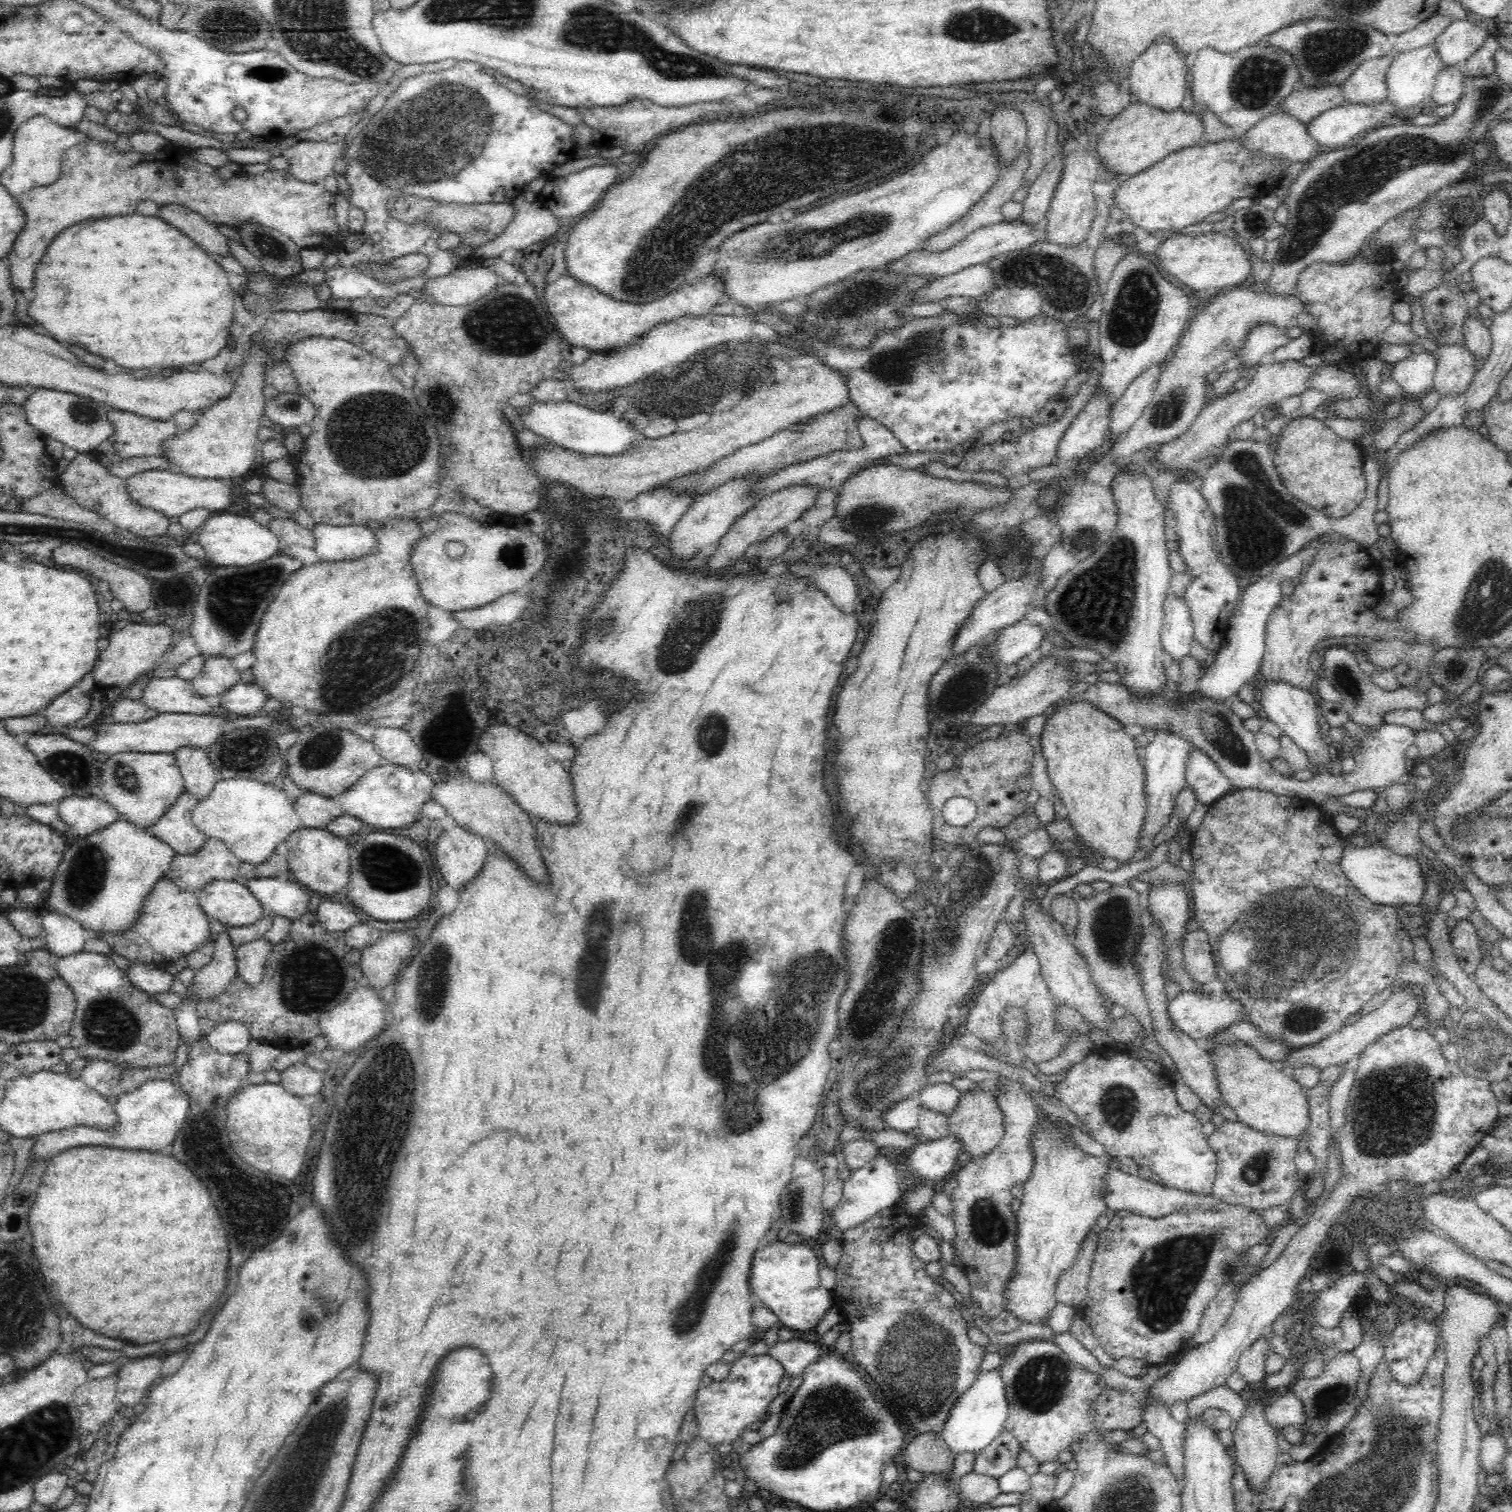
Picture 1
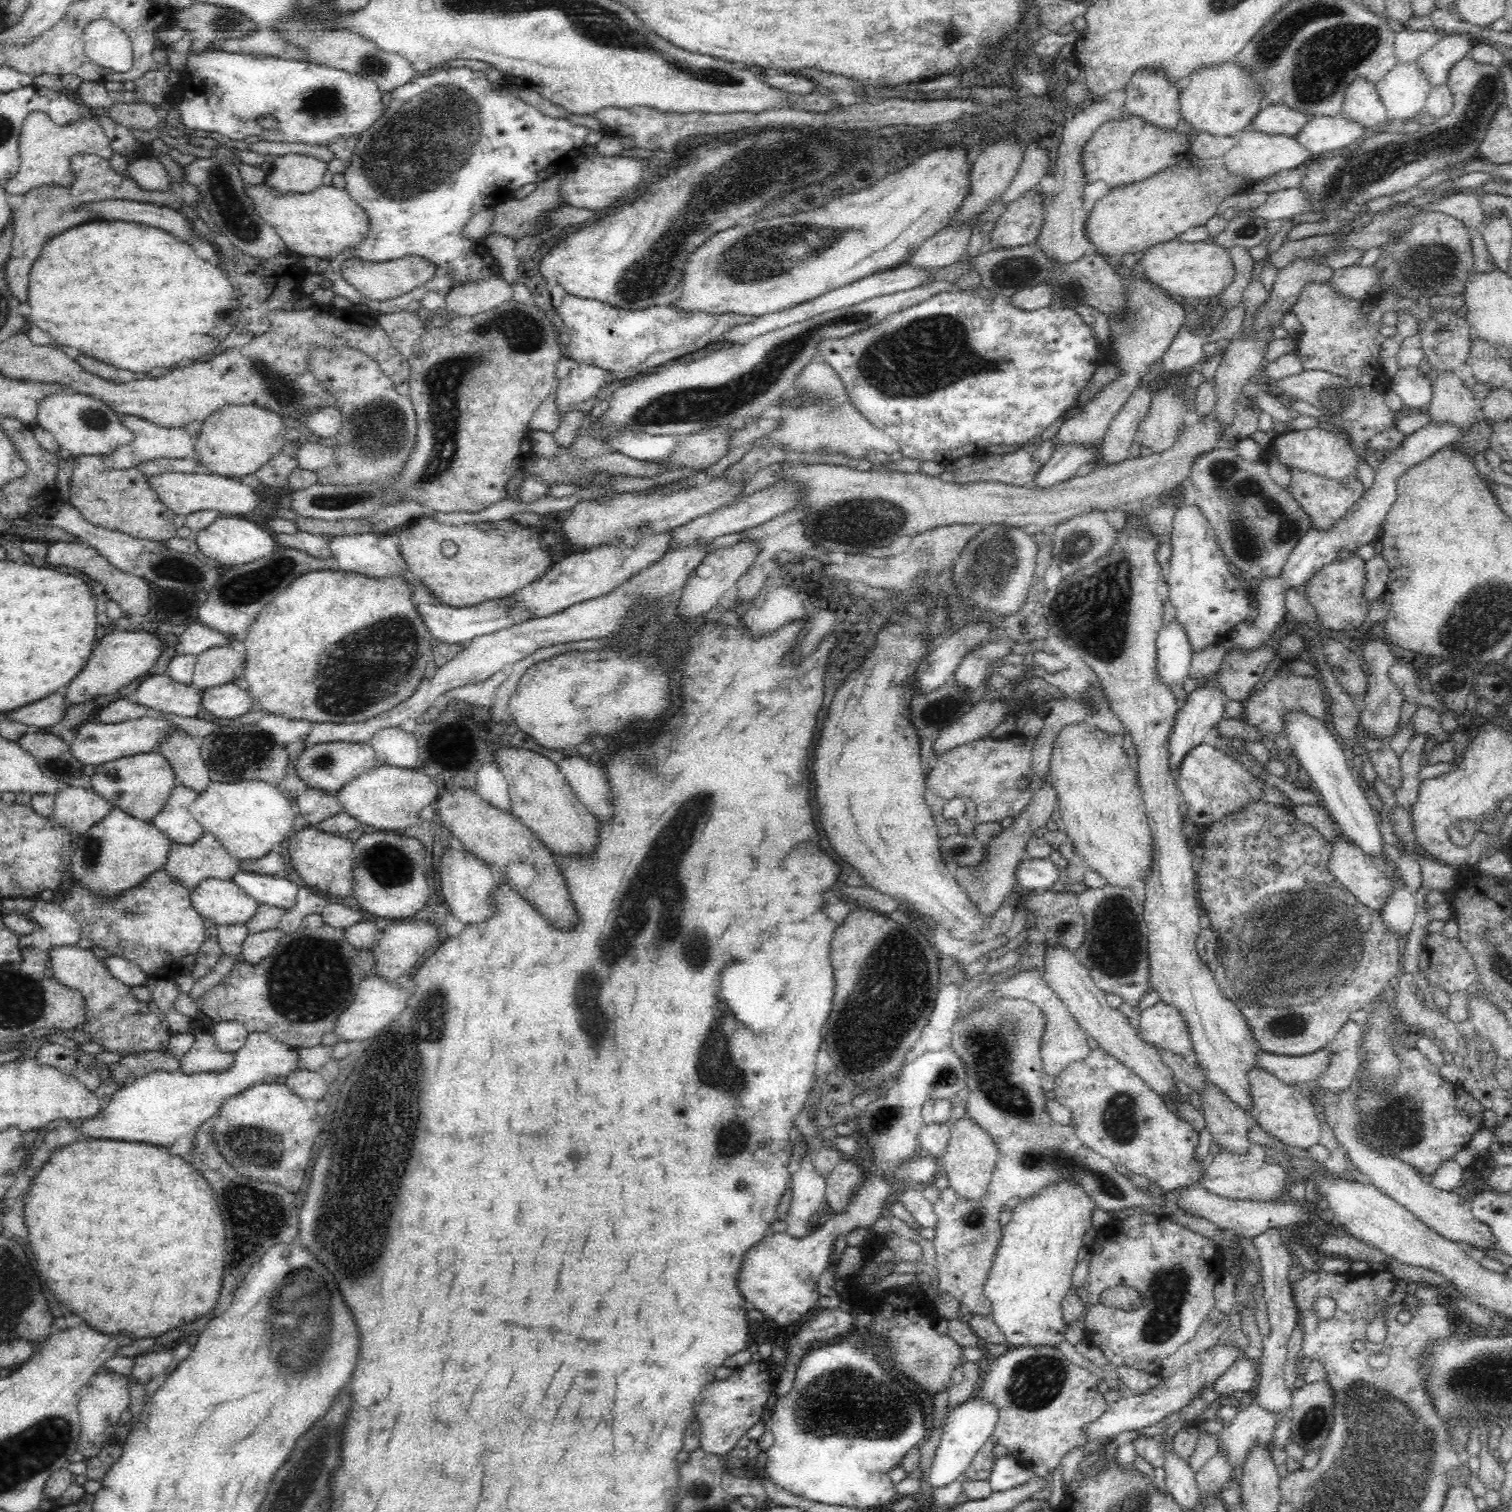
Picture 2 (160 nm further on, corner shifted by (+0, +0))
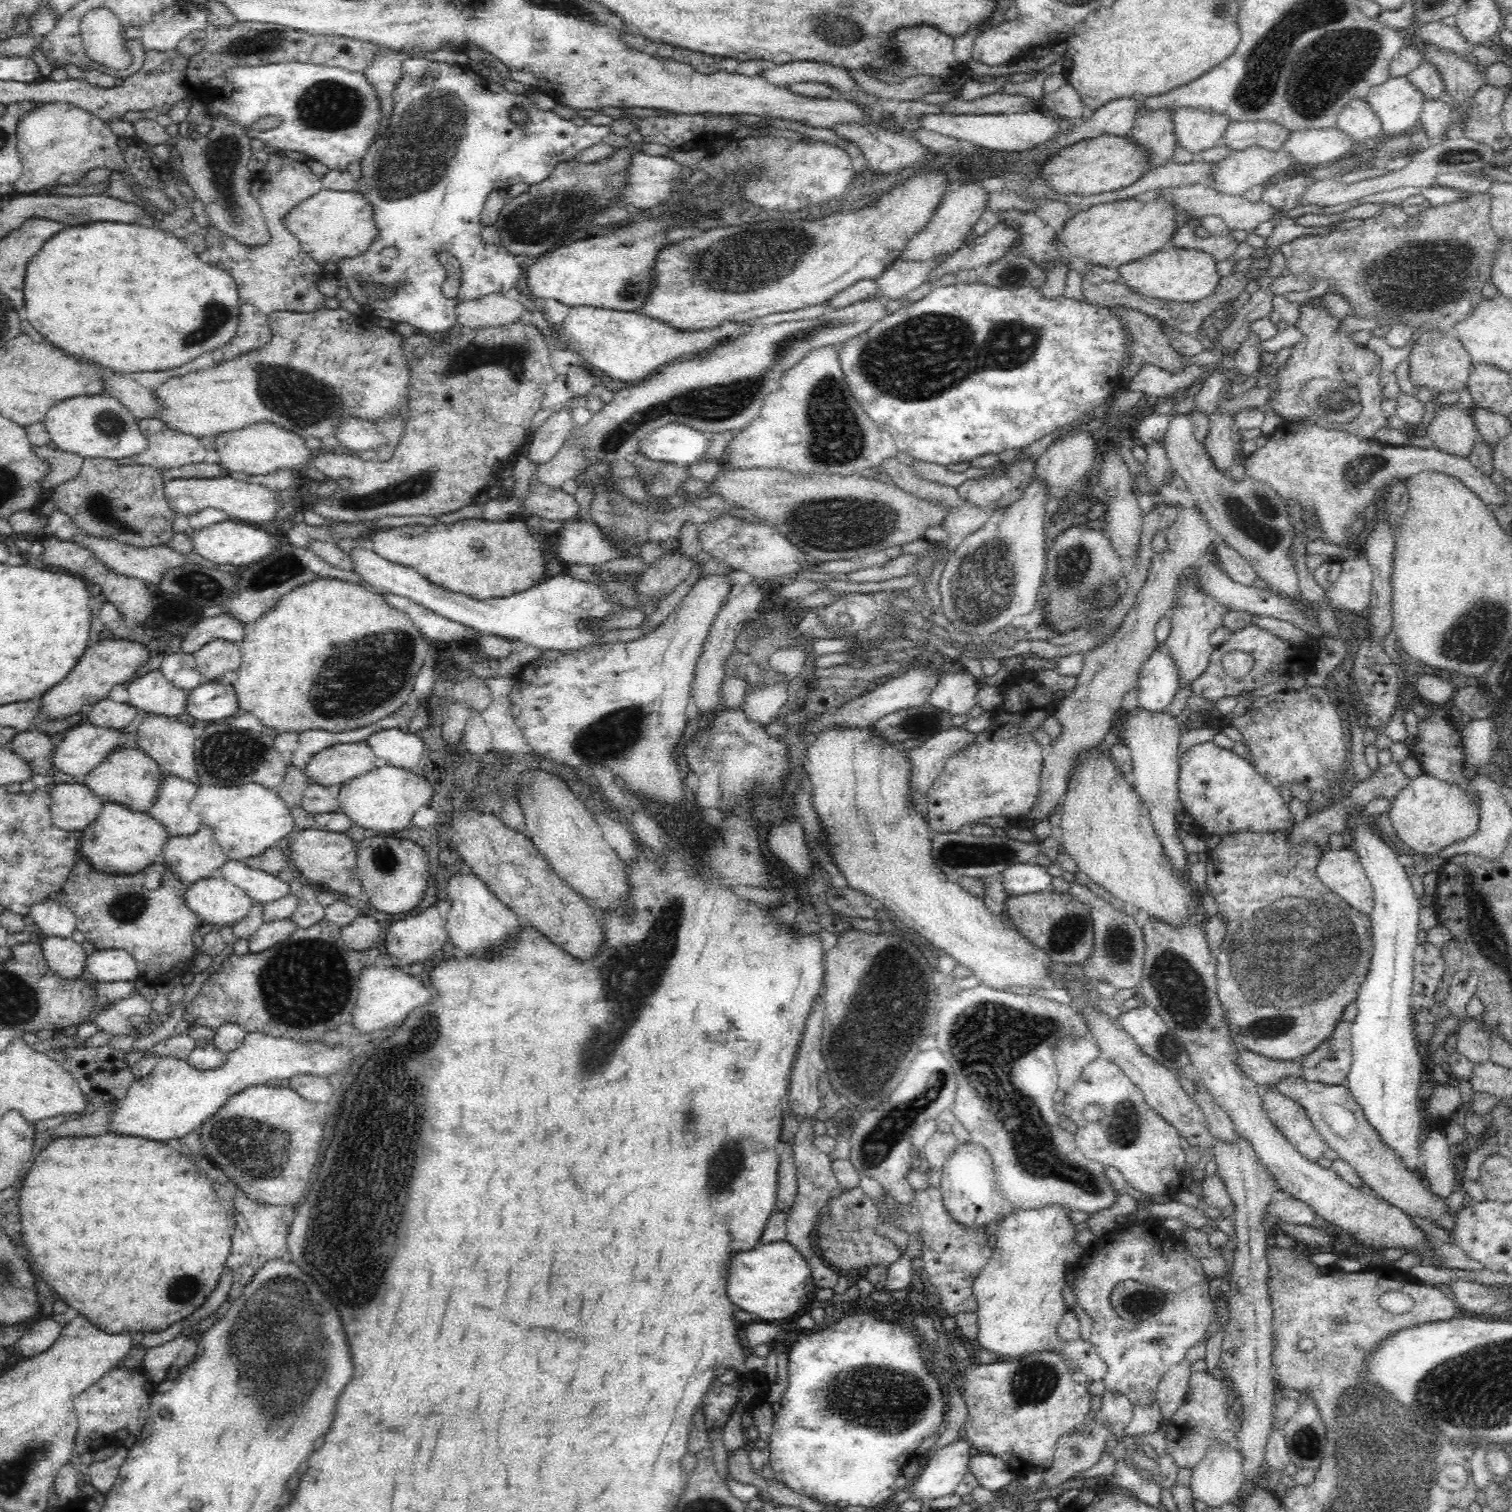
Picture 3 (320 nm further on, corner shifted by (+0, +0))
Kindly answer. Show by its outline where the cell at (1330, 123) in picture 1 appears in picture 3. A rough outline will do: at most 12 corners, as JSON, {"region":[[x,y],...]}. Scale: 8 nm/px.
{"region":[[1336,128],[1291,132],[1282,150],[1305,166],[1345,160]]}

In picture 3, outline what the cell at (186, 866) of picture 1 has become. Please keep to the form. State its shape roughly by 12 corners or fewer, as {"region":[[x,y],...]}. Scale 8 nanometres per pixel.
{"region":[[203,822],[170,835],[161,856],[189,884],[229,859]]}

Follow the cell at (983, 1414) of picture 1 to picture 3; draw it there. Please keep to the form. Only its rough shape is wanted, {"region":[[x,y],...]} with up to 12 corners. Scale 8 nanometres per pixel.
{"region":[[957,1438],[923,1464],[910,1499],[924,1511],[968,1473],[970,1442]]}

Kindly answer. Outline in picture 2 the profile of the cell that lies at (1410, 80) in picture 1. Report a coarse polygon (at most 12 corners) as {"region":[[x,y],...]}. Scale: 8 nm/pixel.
{"region":[[1415,62],[1375,88],[1397,125],[1420,117],[1432,90]]}

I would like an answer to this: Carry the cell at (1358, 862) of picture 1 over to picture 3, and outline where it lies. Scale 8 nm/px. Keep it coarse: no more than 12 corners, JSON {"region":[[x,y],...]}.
{"region":[[1324,851],[1315,875],[1350,907],[1372,912],[1357,853]]}

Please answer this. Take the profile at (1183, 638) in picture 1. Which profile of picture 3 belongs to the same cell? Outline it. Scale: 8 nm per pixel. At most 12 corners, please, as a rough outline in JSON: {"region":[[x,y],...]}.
{"region":[[1157,643],[1137,680],[1138,704],[1167,711],[1178,669]]}

